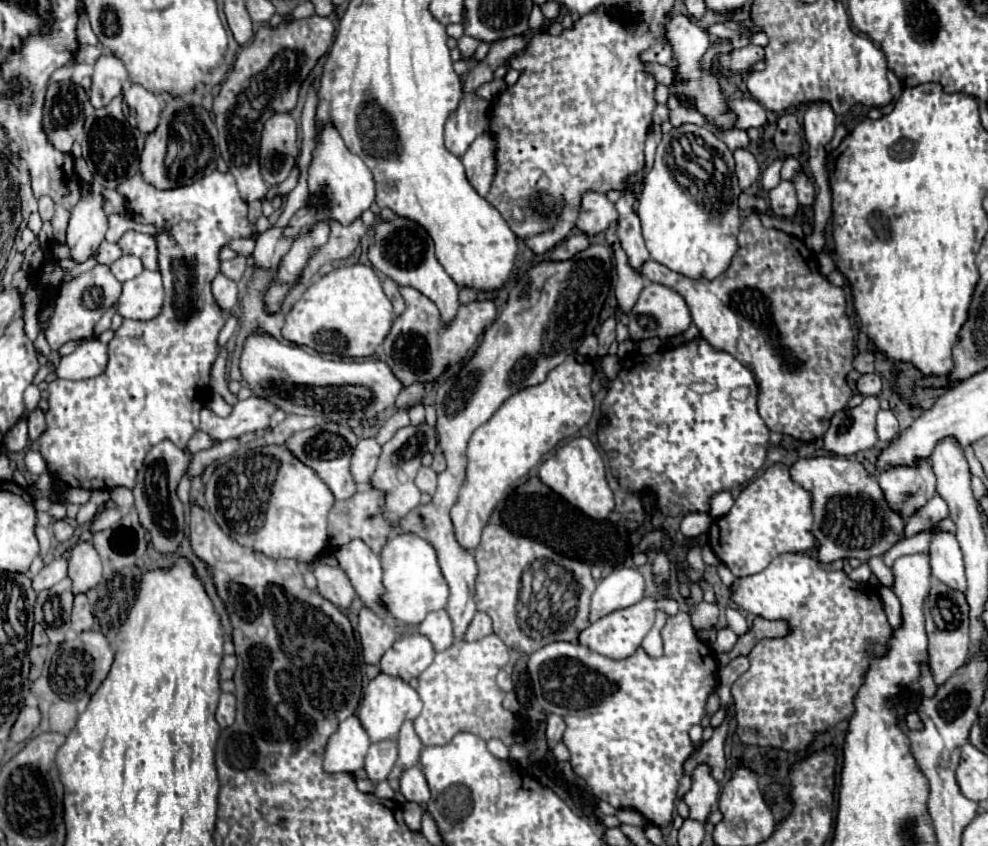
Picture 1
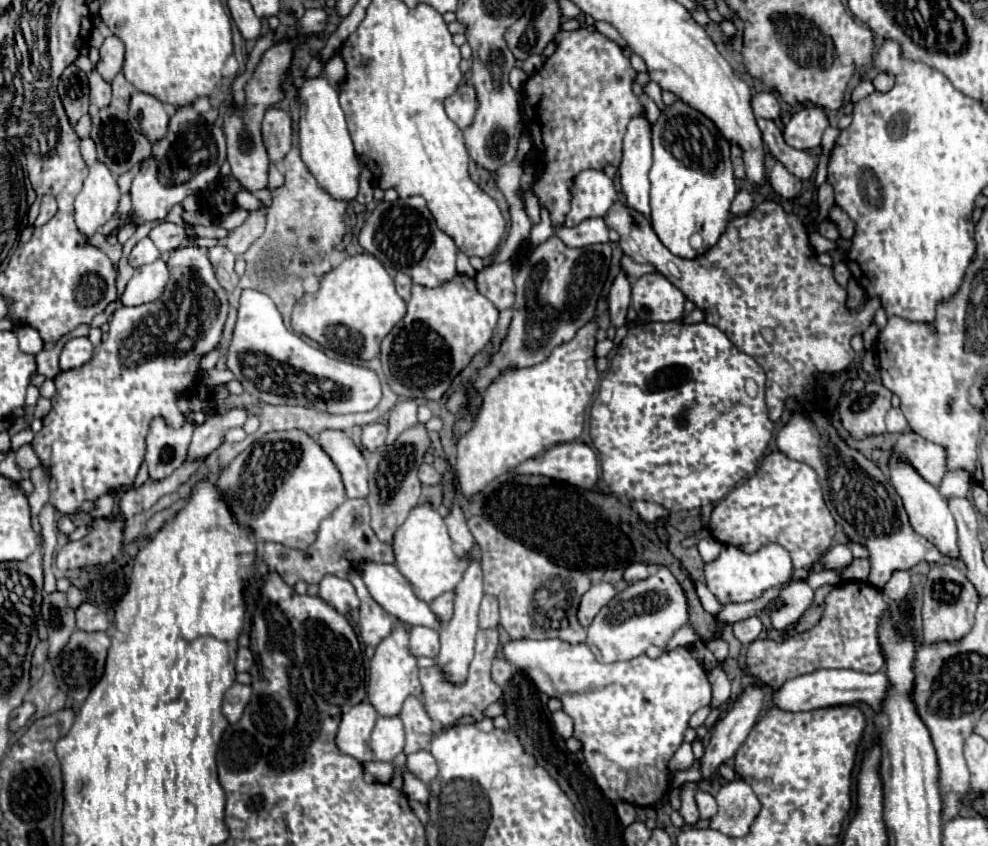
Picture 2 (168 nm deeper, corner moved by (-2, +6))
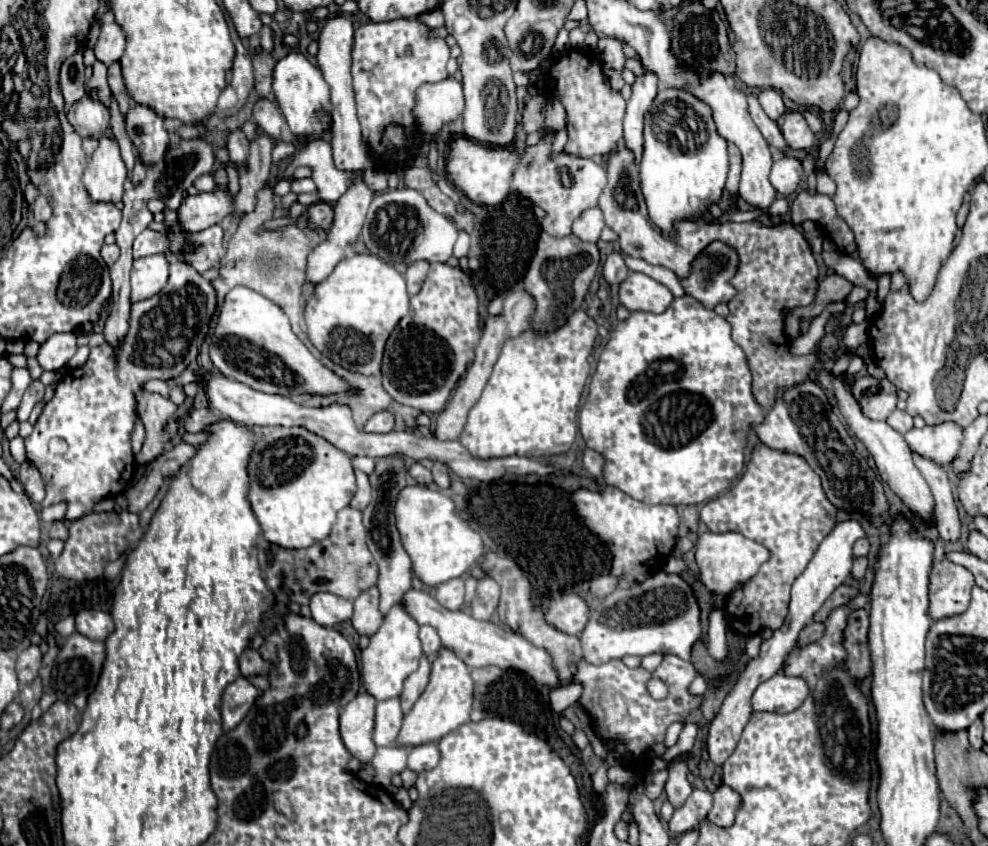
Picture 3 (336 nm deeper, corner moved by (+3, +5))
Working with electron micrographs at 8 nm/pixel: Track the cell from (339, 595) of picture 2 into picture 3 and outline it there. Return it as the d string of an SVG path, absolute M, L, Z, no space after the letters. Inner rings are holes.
M317 592L311 598L311 616L323 626L335 626L353 616L353 602L331 592Z

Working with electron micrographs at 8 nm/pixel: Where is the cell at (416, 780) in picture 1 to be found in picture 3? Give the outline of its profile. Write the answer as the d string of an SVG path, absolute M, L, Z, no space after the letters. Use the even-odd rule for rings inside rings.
M427 742L425 748L421 746L415 746L411 752L409 752L409 768L413 772L425 772L425 770L433 770L439 762L439 750L435 748L433 742Z

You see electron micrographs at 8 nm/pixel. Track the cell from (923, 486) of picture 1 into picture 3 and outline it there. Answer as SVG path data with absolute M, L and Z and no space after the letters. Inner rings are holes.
M943 422L939 426L913 428L903 438L911 452L933 460L939 466L947 466L959 450L963 428L955 426L955 422Z

